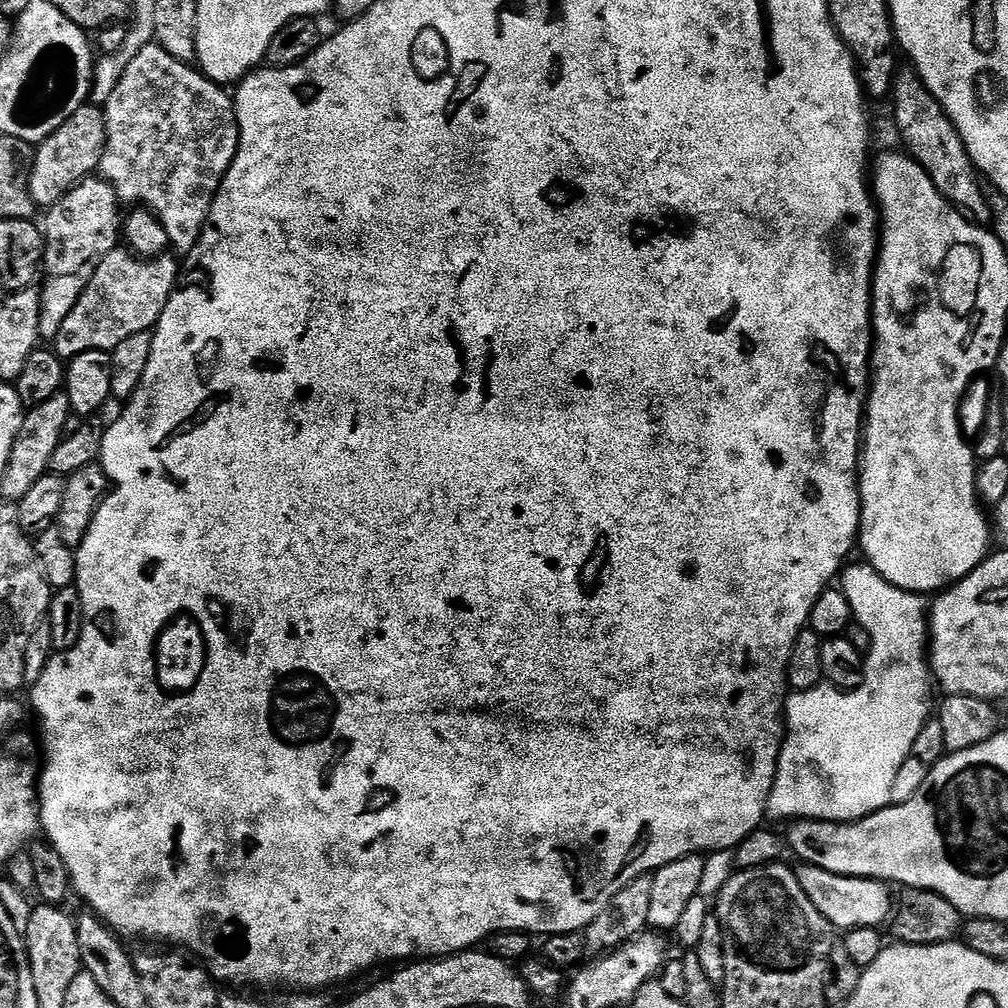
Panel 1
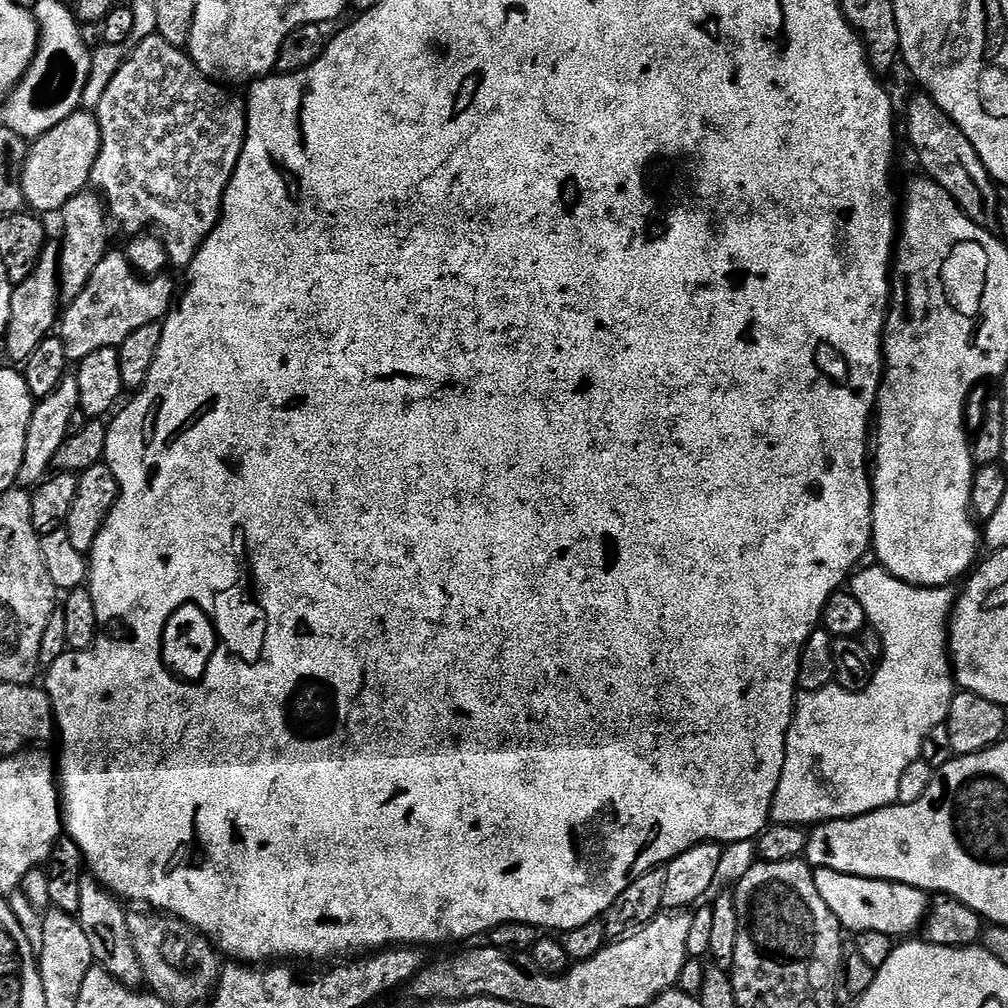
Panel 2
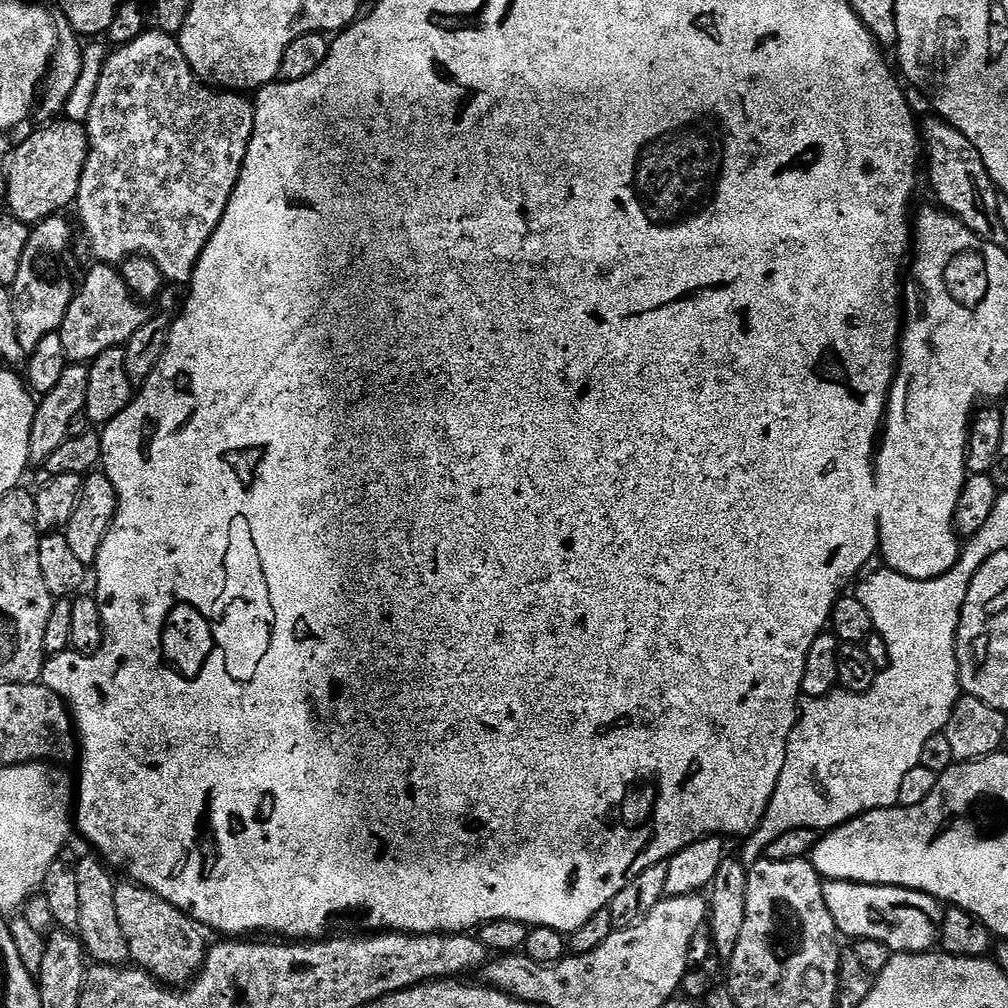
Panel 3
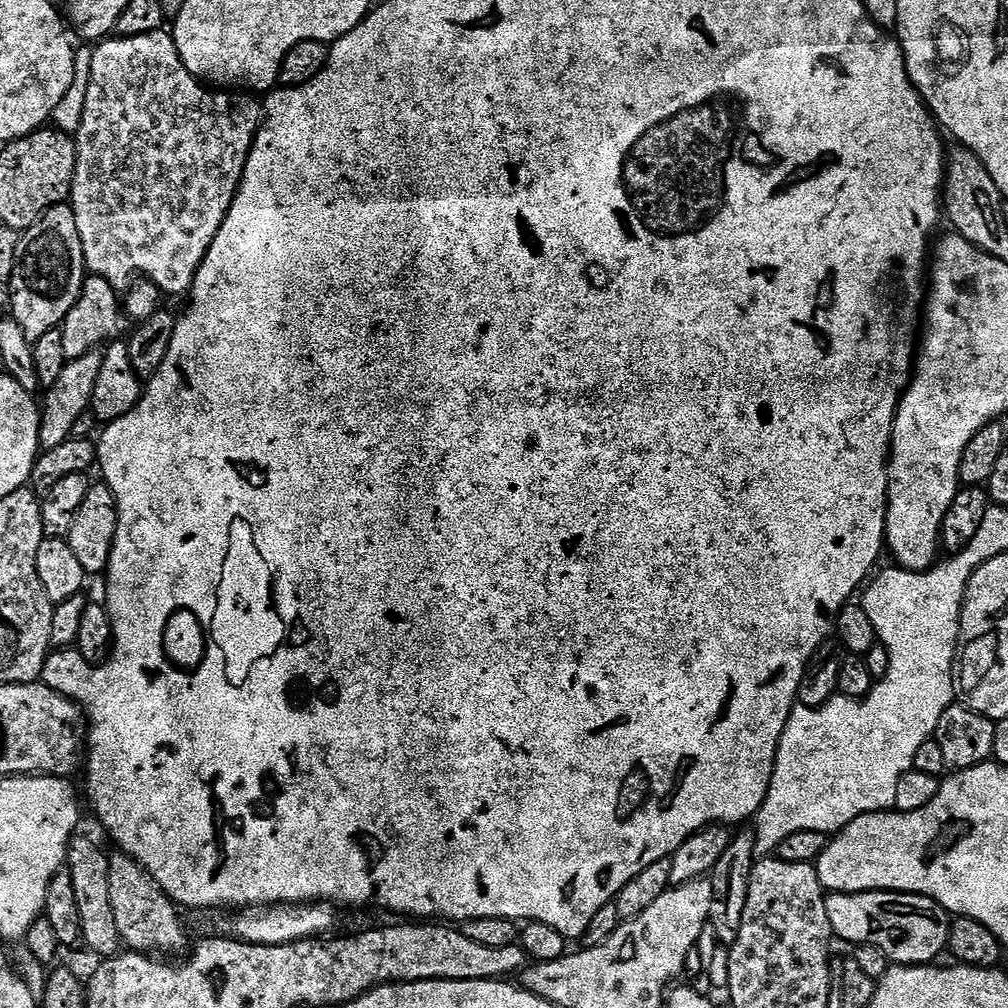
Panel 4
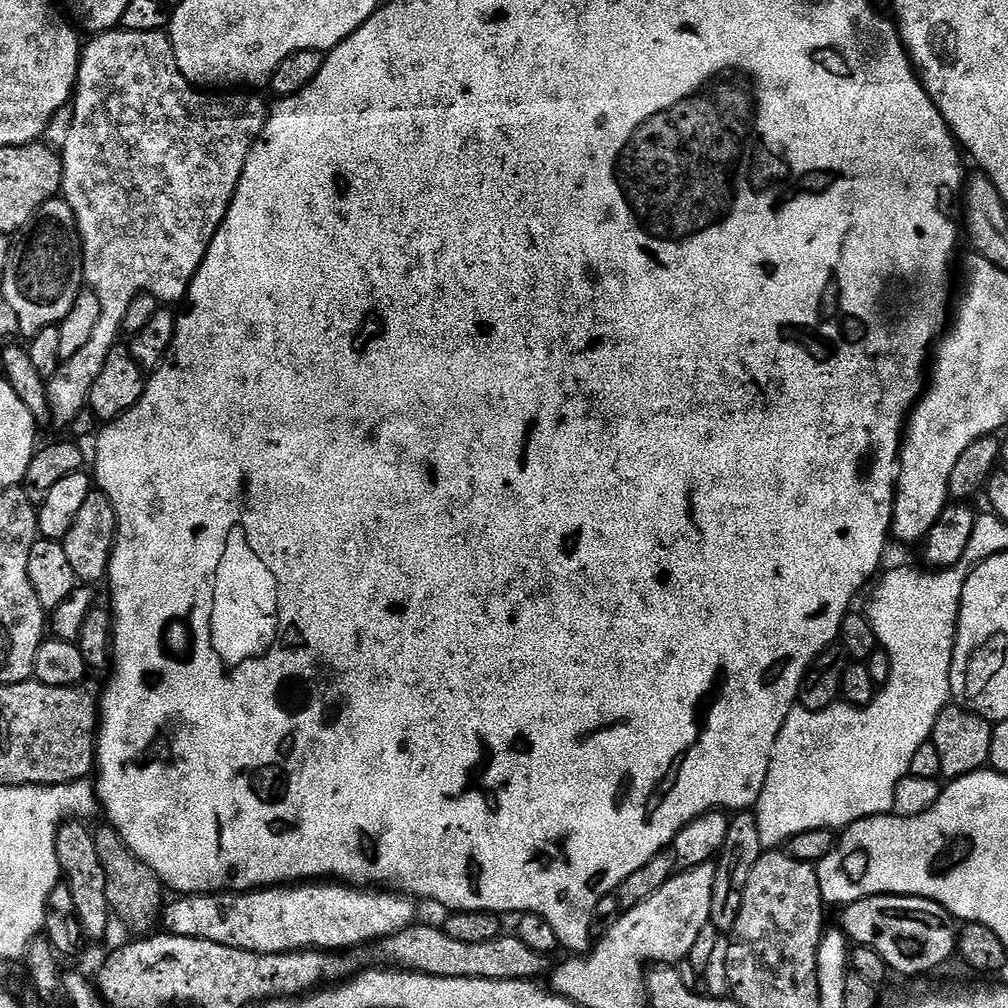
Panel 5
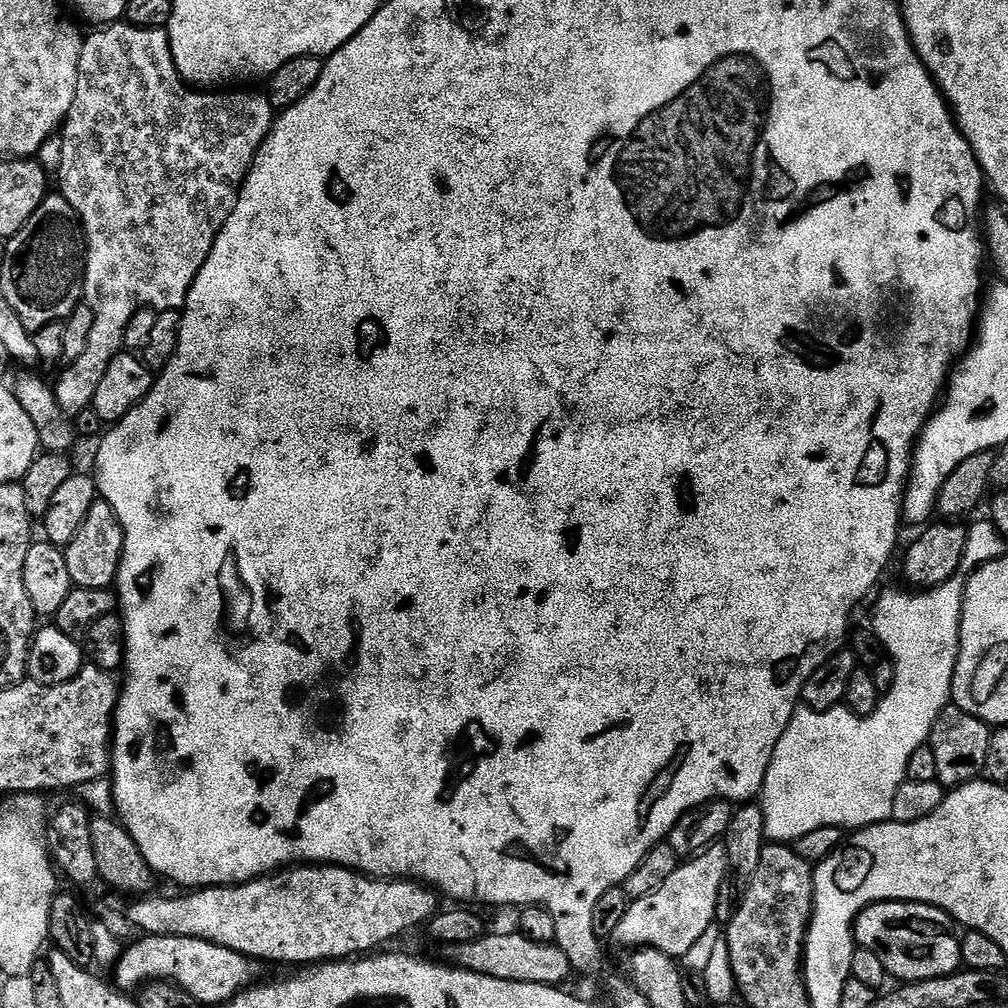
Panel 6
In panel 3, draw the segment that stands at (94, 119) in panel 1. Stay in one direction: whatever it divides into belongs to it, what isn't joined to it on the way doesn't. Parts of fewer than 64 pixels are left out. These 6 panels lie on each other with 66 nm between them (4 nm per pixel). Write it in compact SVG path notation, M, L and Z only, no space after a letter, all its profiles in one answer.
M60 118L57 124L48 124L41 132L32 132L20 145L15 145L7 165L8 203L7 211L29 226L35 226L48 216L63 213L63 208L71 209L82 182L82 170L88 157L88 129L83 123Z

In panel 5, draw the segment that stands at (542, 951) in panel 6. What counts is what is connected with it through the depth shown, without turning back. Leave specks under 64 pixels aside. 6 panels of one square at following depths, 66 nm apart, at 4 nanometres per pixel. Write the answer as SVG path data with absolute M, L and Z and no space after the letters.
M413 923L411 928L388 936L375 945L381 965L392 970L421 972L438 978L470 978L471 980L527 980L535 981L549 971L549 957L540 956L526 946L515 934L501 934L494 942L458 942L450 938L443 927Z

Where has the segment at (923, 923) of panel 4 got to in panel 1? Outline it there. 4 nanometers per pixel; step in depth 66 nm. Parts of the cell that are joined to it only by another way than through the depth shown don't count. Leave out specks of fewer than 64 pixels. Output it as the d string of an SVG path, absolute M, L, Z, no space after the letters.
M804 866L801 869L798 875L804 882L804 889L827 913L837 929L880 928L891 916L893 919L892 892L888 889L891 887L885 881L874 880L866 876L839 876L811 866Z

